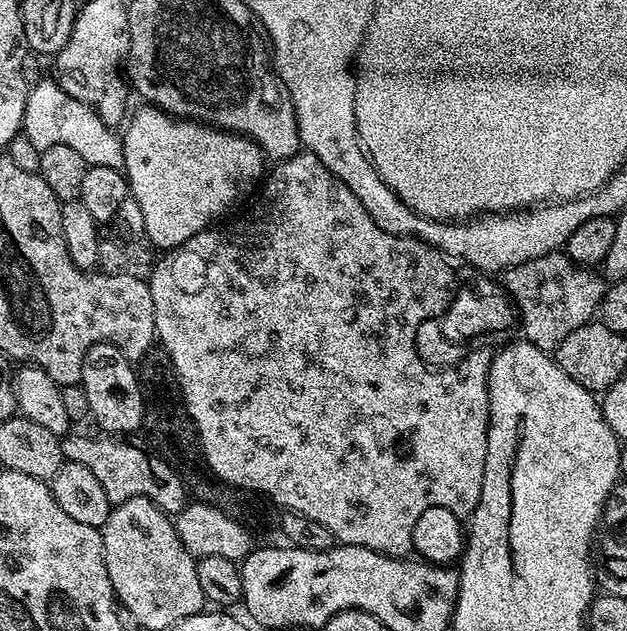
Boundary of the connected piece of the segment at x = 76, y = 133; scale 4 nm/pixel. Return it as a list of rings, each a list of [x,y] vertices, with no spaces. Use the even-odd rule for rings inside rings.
[[[44,78],[37,85],[29,87],[28,101],[24,111],[22,135],[38,149],[50,146],[70,146],[89,166],[110,166],[123,169],[124,141],[116,136],[111,127],[102,122],[97,112],[78,102],[66,90],[62,90],[55,79]]]

